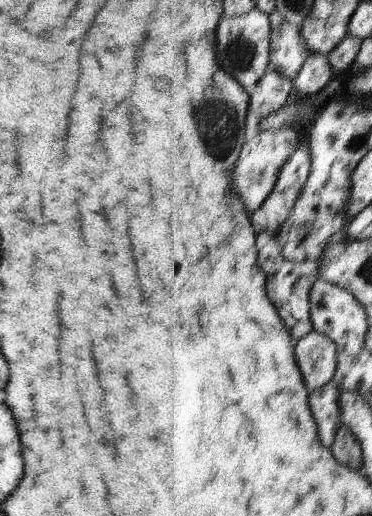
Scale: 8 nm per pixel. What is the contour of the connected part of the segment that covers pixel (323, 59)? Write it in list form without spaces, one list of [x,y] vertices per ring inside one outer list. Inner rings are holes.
[[[312,53],[295,80],[296,88],[305,98],[309,98],[319,94],[335,73],[330,56]]]

